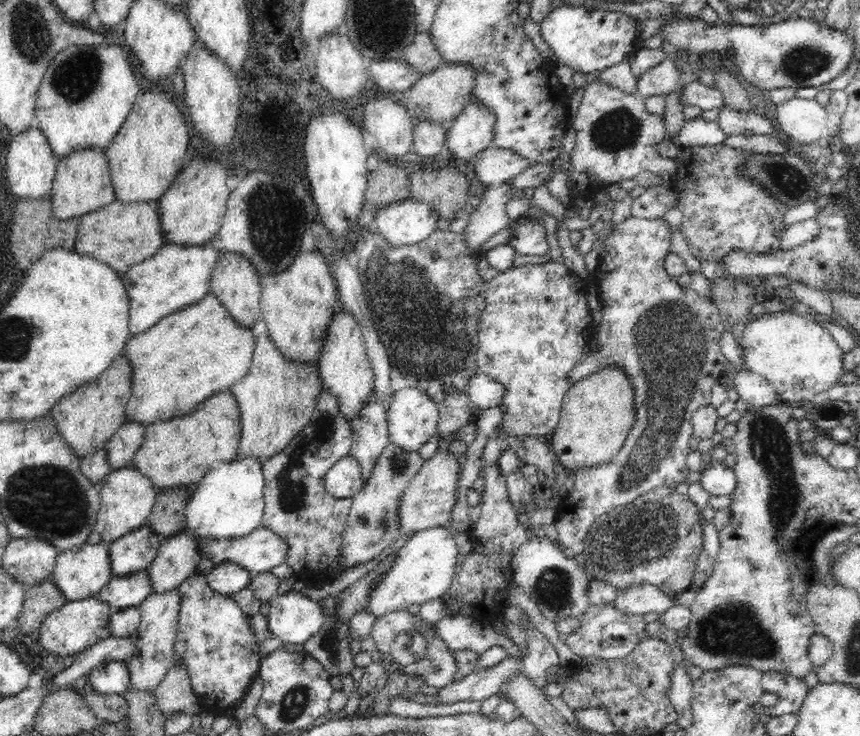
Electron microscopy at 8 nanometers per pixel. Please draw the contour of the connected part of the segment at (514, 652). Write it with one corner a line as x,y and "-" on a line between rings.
450,617
433,625
438,637
448,645
450,651
472,650
482,656
490,648
500,646
509,656
522,660
524,655
507,635
496,634
493,625
475,622
469,617

